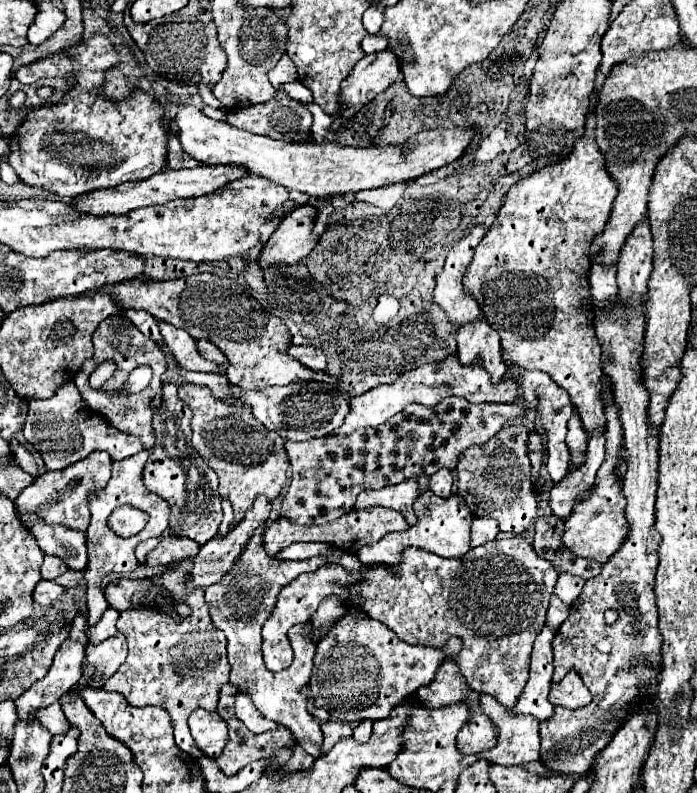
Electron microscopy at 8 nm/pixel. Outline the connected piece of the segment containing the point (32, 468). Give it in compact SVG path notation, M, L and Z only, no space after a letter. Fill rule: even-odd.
M16 437L10 439L8 445L10 445L10 453L12 453L14 463L18 463L18 467L20 467L22 471L26 471L28 475L32 475L32 479L38 479L38 465L36 465L32 453L30 453L26 447L22 447Z

